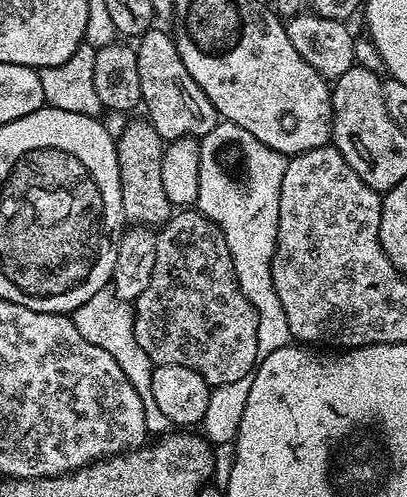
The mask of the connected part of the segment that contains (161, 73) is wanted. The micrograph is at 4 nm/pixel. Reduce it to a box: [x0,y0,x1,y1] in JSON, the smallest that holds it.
[134,28,221,143]

